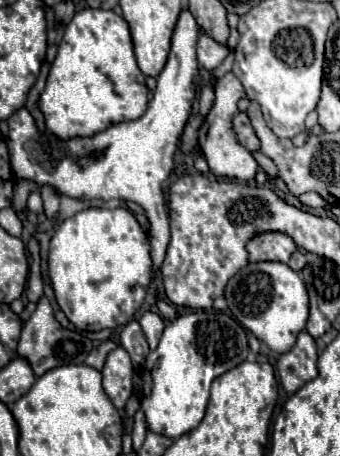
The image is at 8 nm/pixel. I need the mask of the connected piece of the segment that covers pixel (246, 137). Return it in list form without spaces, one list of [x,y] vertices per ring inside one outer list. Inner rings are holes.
[[[239,111],[239,113],[233,117],[233,131],[235,131],[235,135],[237,135],[237,141],[239,141],[247,151],[251,151],[251,153],[259,151],[261,141],[259,141],[259,137],[257,137],[255,131],[253,131],[253,125],[251,125],[251,119],[249,119],[247,113],[241,113],[241,111]]]

